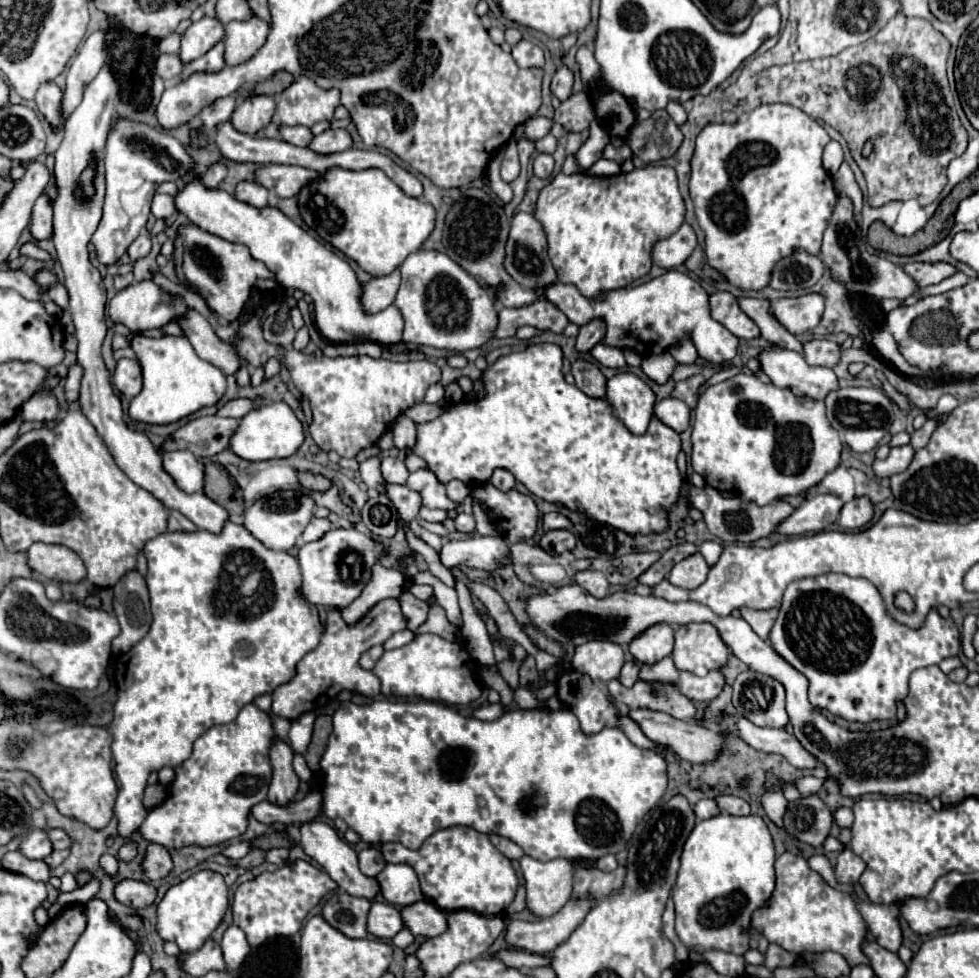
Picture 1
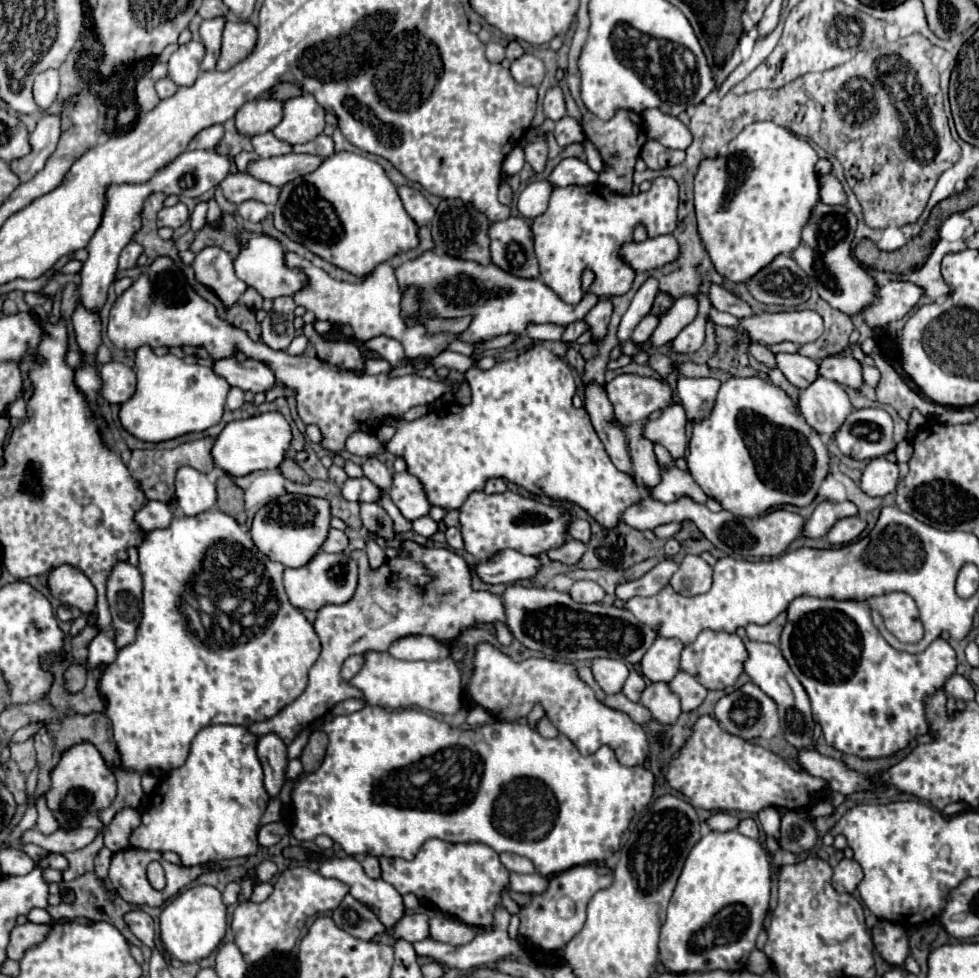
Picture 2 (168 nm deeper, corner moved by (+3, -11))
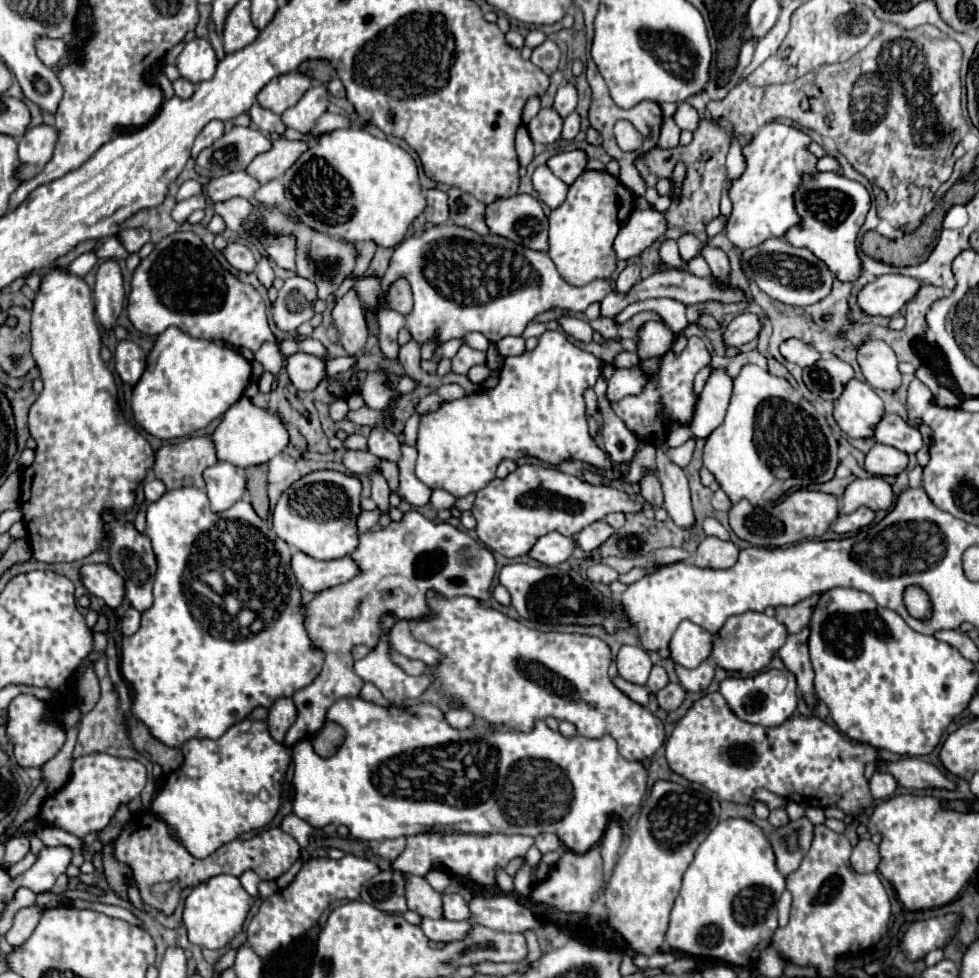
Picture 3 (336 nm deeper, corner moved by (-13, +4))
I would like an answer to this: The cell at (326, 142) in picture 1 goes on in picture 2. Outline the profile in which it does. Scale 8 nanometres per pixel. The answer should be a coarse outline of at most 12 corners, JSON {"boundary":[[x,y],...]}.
{"boundary":[[312,154],[258,158],[246,174],[272,186],[314,172],[322,158]]}

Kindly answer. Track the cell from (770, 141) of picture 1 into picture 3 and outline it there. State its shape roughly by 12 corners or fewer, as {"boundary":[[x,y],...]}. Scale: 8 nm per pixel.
{"boundary":[[772,121],[744,145],[726,235],[746,251],[802,223],[818,173],[804,131]]}

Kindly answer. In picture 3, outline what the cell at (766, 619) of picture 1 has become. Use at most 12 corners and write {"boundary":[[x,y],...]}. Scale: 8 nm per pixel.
{"boundary":[[818,595],[792,607],[776,607],[774,617],[788,633],[808,625]]}

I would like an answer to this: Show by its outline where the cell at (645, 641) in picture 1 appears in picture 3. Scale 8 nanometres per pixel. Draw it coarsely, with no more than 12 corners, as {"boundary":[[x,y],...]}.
{"boundary":[[682,621],[670,657],[686,669],[710,657],[712,635]]}

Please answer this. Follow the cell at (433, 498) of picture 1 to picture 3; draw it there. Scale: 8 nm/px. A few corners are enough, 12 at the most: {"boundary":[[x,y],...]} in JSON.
{"boundary":[[402,445],[398,495],[410,505],[430,503],[432,489],[416,473],[416,447]]}

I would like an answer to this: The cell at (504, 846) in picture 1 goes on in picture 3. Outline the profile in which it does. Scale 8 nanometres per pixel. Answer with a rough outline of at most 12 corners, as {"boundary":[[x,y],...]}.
{"boundary":[[542,833],[534,839],[538,851],[558,851],[562,845],[556,835]]}

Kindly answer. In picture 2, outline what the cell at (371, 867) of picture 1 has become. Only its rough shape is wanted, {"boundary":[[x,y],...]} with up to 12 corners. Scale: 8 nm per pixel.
{"boundary":[[376,856],[362,860],[370,878],[380,878],[380,862]]}

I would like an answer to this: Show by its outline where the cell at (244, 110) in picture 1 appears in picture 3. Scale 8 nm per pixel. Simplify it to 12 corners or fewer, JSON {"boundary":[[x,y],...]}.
{"boundary":[[302,73],[274,77],[256,99],[282,115],[310,89]]}

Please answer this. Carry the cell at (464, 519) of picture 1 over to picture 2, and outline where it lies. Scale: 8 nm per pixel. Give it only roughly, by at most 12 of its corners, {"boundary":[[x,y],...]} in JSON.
{"boundary":[[448,528],[446,540],[450,548],[460,550],[464,546],[460,528]]}

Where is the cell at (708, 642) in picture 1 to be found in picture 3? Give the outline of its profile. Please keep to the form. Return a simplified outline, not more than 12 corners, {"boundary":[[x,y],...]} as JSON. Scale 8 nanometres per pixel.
{"boundary":[[764,613],[730,617],[712,659],[734,673],[764,669],[786,629]]}

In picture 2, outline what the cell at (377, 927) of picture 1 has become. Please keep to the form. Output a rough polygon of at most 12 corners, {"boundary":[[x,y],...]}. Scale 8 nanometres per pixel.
{"boundary":[[406,912],[390,932],[418,942],[430,936],[428,914]]}

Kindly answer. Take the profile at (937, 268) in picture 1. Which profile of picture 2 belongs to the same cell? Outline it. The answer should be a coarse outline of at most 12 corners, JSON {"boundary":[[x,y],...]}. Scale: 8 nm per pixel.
{"boundary":[[910,282],[880,286],[862,316],[870,328],[906,316],[922,288]]}

